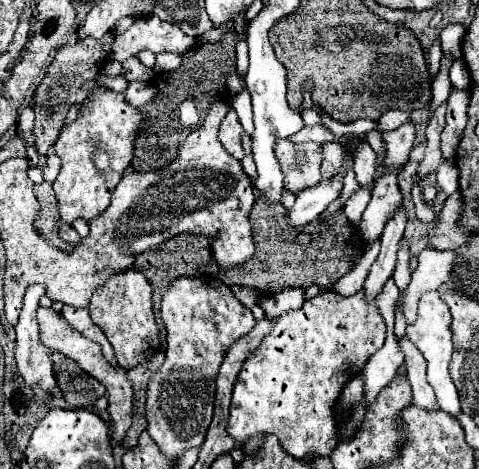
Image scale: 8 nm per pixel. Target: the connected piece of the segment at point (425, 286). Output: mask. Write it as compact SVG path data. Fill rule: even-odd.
M425 248L417 260L419 260L417 270L413 272L411 284L401 298L407 324L411 324L413 318L417 318L417 302L421 294L429 290L437 290L443 284L453 280L453 266L457 262L457 254L453 250L439 252L439 250Z

